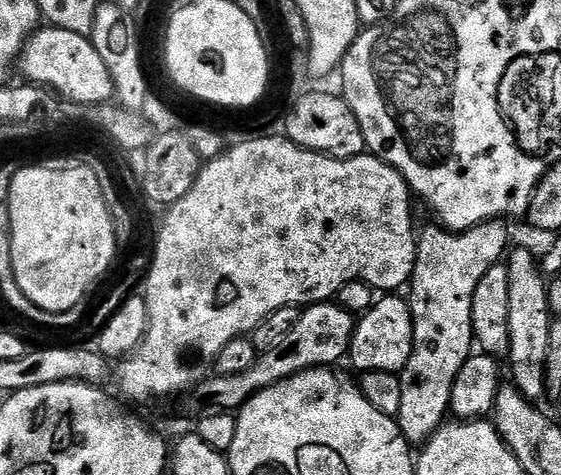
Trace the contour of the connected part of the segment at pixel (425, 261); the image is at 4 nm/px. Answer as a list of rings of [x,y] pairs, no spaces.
[[[491,221],[467,231],[447,231],[441,225],[433,225],[434,227],[428,228],[423,235],[421,232],[417,240],[418,252],[414,262],[414,275],[408,284],[408,292],[410,291],[408,302],[414,330],[412,357],[408,357],[408,365],[400,372],[402,381],[400,413],[396,417],[398,428],[411,445],[427,443],[438,432],[439,427],[447,422],[451,414],[452,385],[476,347],[472,325],[472,297],[476,297],[476,285],[480,285],[480,277],[484,277],[484,273],[488,273],[492,265],[499,263],[511,246],[510,231],[504,224],[502,221]]]

